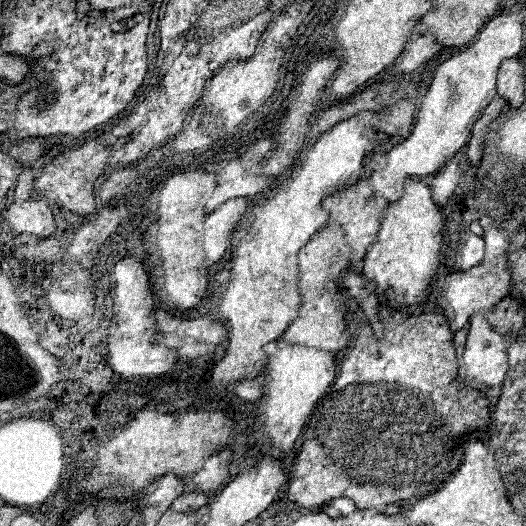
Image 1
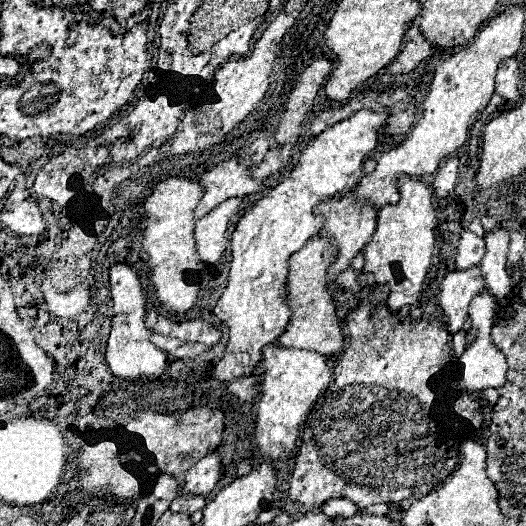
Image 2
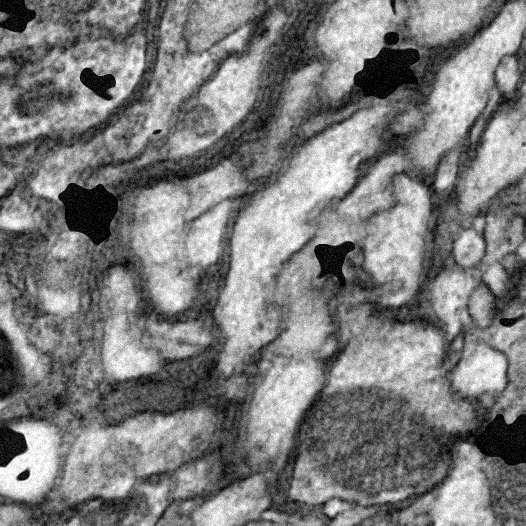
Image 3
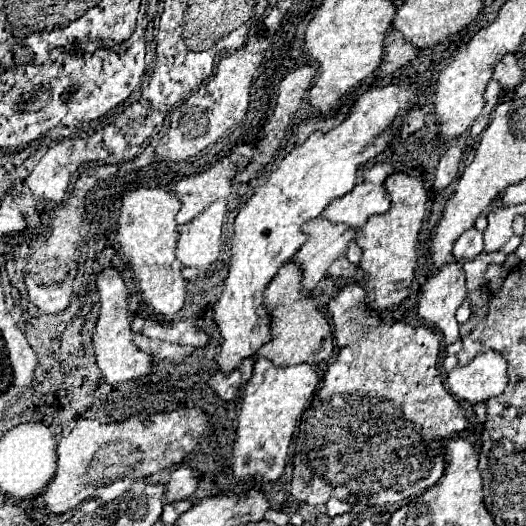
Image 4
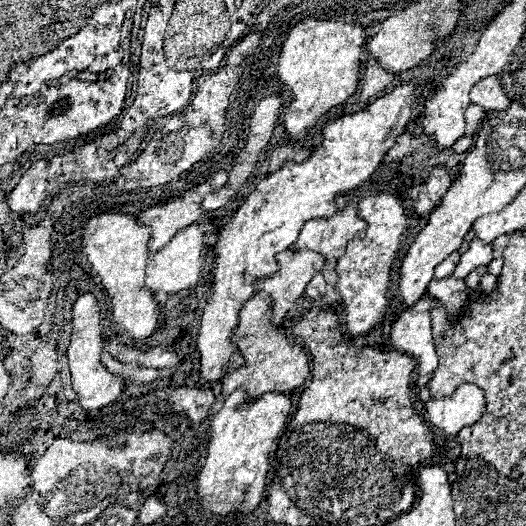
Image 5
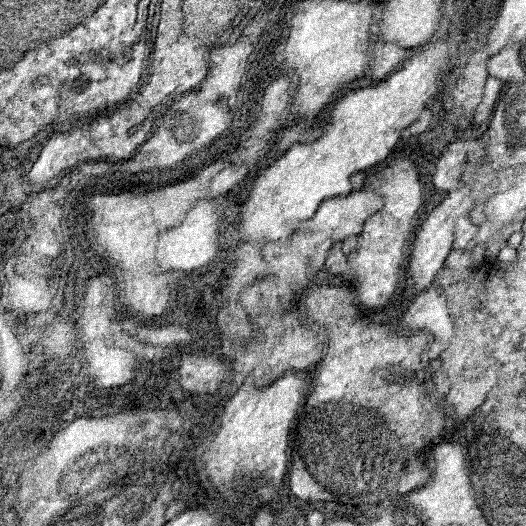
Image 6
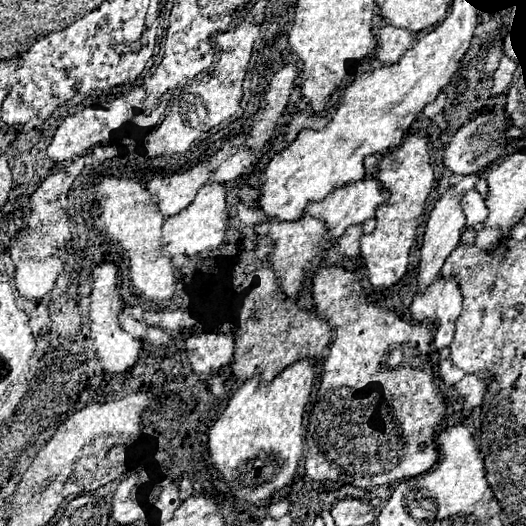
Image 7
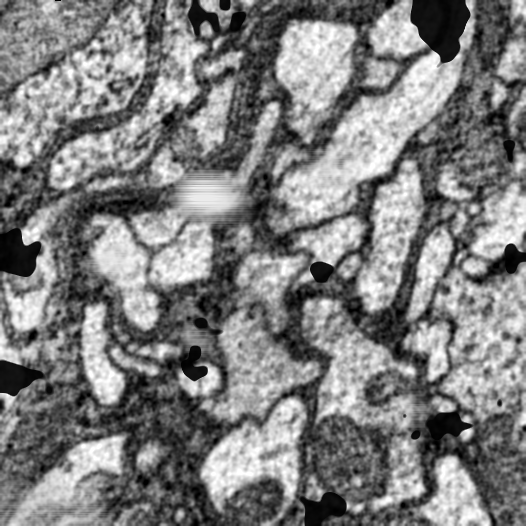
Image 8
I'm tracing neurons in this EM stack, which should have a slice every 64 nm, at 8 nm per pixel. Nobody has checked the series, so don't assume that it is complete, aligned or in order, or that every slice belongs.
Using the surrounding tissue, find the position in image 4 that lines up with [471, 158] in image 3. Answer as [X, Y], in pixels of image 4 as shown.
[471, 158]

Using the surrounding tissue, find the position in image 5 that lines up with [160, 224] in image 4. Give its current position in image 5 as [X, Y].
[141, 247]

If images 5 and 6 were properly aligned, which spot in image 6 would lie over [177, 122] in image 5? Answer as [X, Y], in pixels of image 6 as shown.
[195, 99]

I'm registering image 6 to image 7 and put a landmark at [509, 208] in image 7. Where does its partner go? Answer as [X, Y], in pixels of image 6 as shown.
[495, 226]

